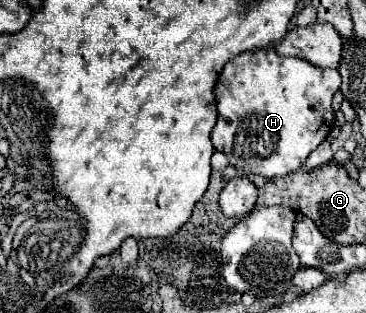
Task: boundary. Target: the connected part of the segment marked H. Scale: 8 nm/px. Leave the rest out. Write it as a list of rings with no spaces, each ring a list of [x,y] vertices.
[[[257,48],[241,52],[221,72],[217,82],[217,124],[211,132],[213,146],[225,152],[229,164],[237,170],[253,170],[267,178],[285,176],[305,166],[309,154],[329,136],[335,112],[331,108],[331,98],[339,90],[341,76],[337,70],[321,70],[301,58],[279,56],[273,48]]]

